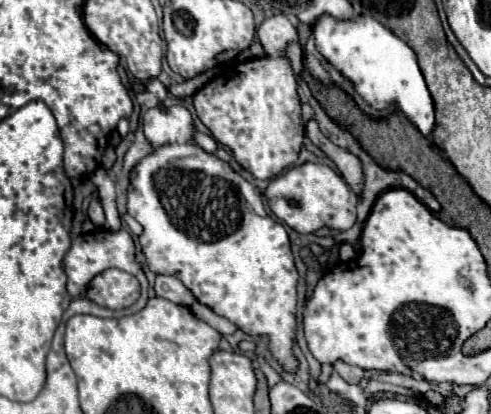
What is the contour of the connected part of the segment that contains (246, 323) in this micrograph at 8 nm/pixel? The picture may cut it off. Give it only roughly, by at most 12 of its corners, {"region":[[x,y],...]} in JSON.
{"region":[[149,108],[127,212],[155,274],[293,372],[297,270],[285,228]]}

